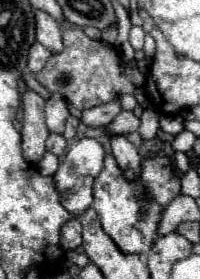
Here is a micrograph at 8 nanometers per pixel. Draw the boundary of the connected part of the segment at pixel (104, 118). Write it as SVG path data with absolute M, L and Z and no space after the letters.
M118 97L106 105L98 105L98 107L92 107L92 109L84 109L82 111L82 117L80 121L86 125L86 127L106 127L118 113L122 111L120 107L120 101Z

